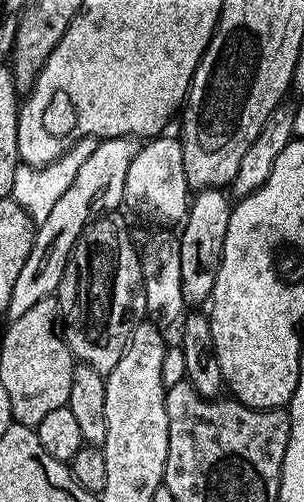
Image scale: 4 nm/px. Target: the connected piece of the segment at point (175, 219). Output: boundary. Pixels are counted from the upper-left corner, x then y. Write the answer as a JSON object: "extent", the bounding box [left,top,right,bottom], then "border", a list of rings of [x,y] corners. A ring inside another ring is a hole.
{"extent":[123,135,190,228],"border":[[[160,135],[147,140],[140,148],[126,175],[123,206],[138,216],[153,221],[153,226],[171,228],[181,224],[188,213],[190,190],[185,173],[183,142]]]}

